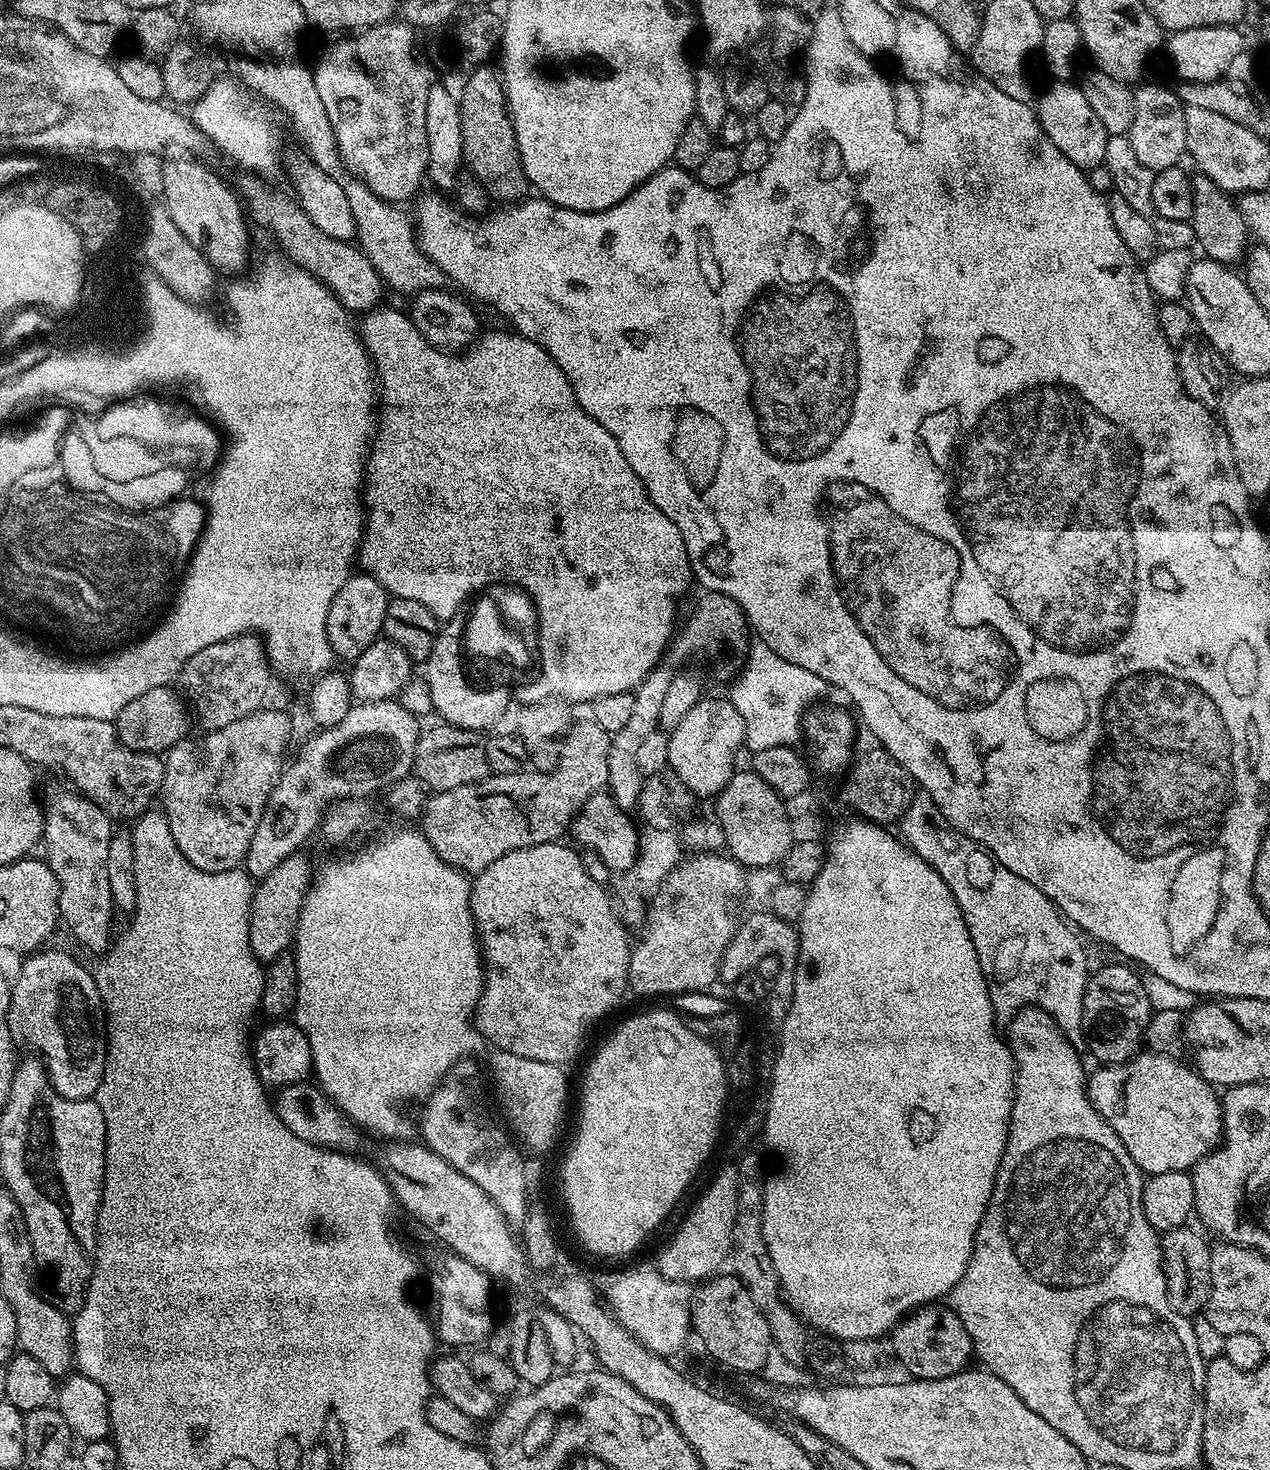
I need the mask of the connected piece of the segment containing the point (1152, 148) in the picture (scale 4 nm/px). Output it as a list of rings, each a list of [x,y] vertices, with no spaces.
[[[1141,83],[1134,91],[1134,123],[1128,131],[1128,147],[1134,150],[1138,162],[1151,172],[1161,172],[1167,168],[1177,167],[1180,159],[1185,159],[1188,151],[1188,123],[1184,113],[1184,104],[1171,87],[1164,84]]]

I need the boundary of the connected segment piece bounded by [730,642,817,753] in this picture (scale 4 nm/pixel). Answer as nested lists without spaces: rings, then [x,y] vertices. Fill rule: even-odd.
[[[756,642],[748,649],[748,659],[744,661],[744,667],[731,681],[732,693],[730,699],[734,710],[742,714],[744,723],[744,742],[749,753],[758,750],[770,750],[778,742],[778,698],[780,702],[788,702],[790,696],[798,696],[804,692],[804,684],[817,683],[816,676],[810,674],[810,670],[802,670],[802,666],[794,666],[794,662],[786,662],[770,646],[762,642]],[[793,688],[797,694],[790,694]]]

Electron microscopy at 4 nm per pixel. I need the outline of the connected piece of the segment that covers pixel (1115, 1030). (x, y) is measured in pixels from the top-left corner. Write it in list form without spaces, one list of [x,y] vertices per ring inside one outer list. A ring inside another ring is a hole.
[[[1127,963],[1108,964],[1088,977],[1082,1002],[1082,1022],[1086,1052],[1101,1065],[1124,1064],[1141,1051],[1144,1030],[1154,1009],[1146,998],[1141,973]],[[1136,972],[1137,973],[1136,973]],[[1141,1044],[1141,1045],[1140,1045]]]

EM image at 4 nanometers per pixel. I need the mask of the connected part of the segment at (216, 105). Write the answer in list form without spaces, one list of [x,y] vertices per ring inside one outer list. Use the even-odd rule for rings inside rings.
[[[220,78],[210,86],[210,90],[206,90],[206,94],[202,94],[202,98],[191,105],[190,119],[195,122],[201,137],[207,143],[209,140],[226,159],[233,160],[238,167],[248,172],[272,172],[280,160],[280,132],[272,121],[272,113],[273,109],[263,99],[254,98],[253,93],[244,85],[232,78]]]

